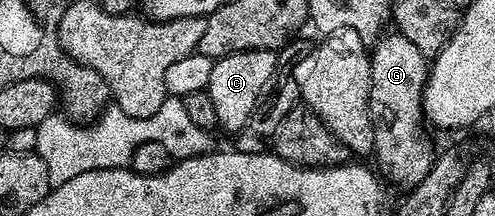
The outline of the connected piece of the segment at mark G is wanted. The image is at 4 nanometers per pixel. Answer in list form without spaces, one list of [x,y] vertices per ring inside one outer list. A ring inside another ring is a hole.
[[[396,31],[389,32],[377,38],[369,55],[372,156],[377,157],[376,168],[386,182],[394,181],[402,185],[402,190],[408,191],[418,185],[427,171],[431,171],[435,160],[435,148],[425,138],[426,126],[423,124],[425,85],[429,81],[430,62],[419,51],[419,47],[411,43],[411,39]]]

